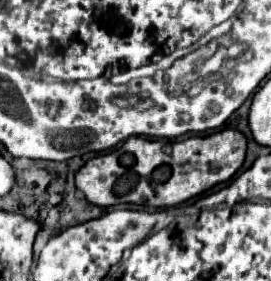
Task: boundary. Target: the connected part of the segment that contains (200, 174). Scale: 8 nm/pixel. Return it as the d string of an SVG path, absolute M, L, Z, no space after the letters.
M224 129L212 135L196 135L170 143L162 139L152 141L144 137L130 137L120 149L92 157L76 173L76 189L84 193L88 203L98 207L118 203L174 207L212 189L218 183L228 181L242 167L244 155L246 137L236 129Z

